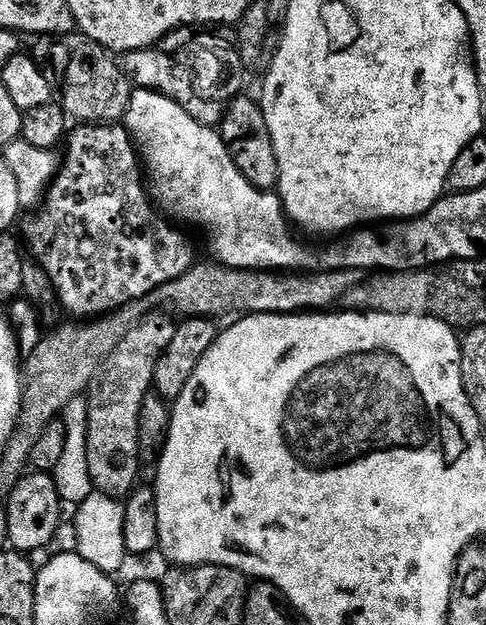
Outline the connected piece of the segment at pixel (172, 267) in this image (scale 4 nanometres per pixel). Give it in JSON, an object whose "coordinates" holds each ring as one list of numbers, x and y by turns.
{"coordinates":[[81,124,78,127,78,130,74,134,72,131,68,135,67,141,64,143,63,151,65,150,65,158,63,154,59,162,59,169,54,174,53,181,49,183,49,188,45,191,45,197,36,211,38,214,34,218,27,219,25,222,25,238,23,237,23,242,27,247,28,253,29,250,33,253,30,255,44,268,47,276,51,278,51,284,57,289,57,301,63,307,64,313,66,310,69,316,77,320,92,320,106,314,111,314,114,310,128,307,130,304,133,304,129,302,135,301,136,298,145,298,148,294,150,297,163,284,174,282,176,278,187,273,195,265,195,258,193,258,192,244,176,230,176,228,178,229,176,225,166,221,155,209,154,203,149,197,146,183,143,181,143,166,139,161,137,148,133,145,133,140,130,138,128,132,126,132,124,125]]}

